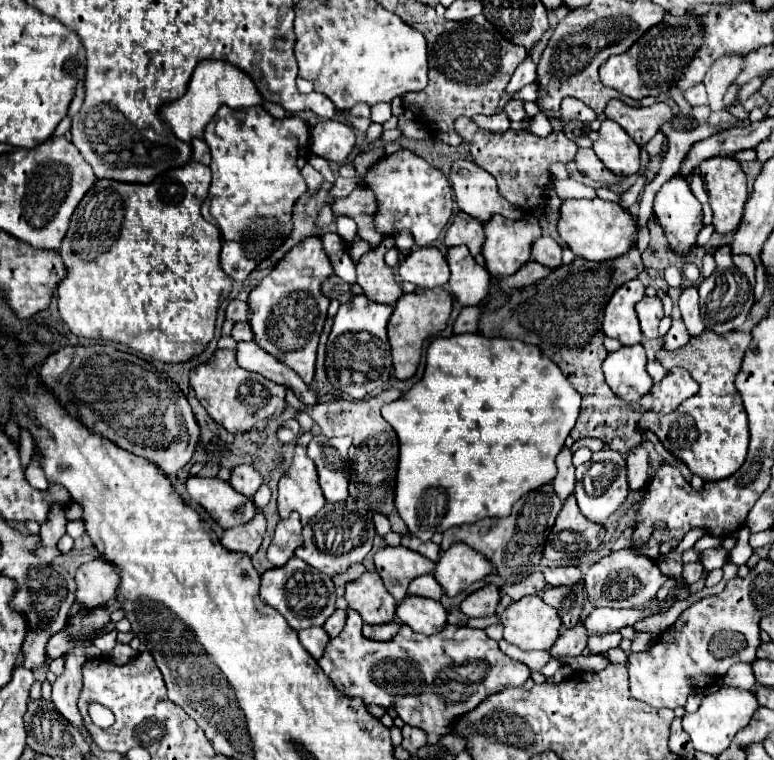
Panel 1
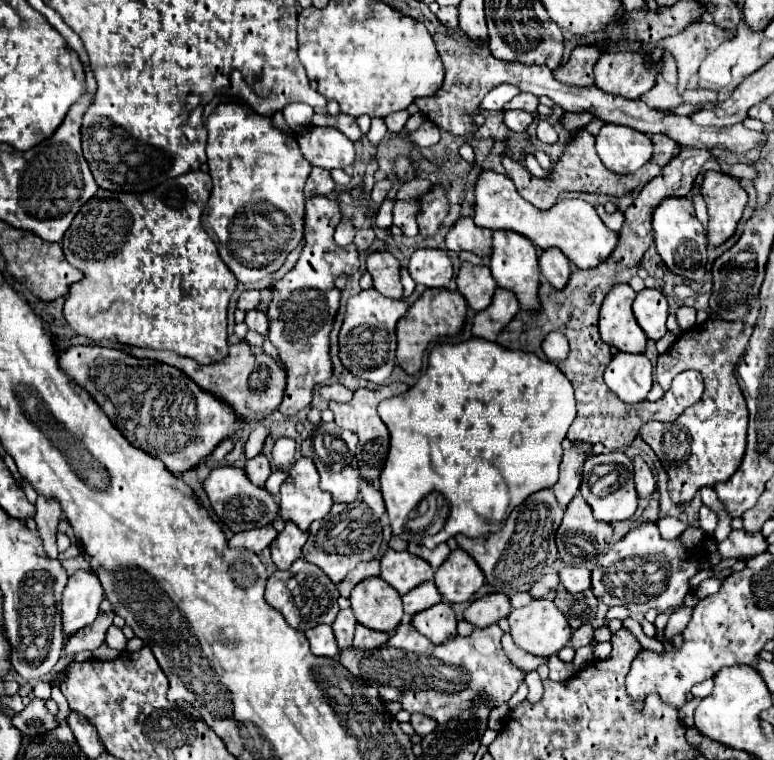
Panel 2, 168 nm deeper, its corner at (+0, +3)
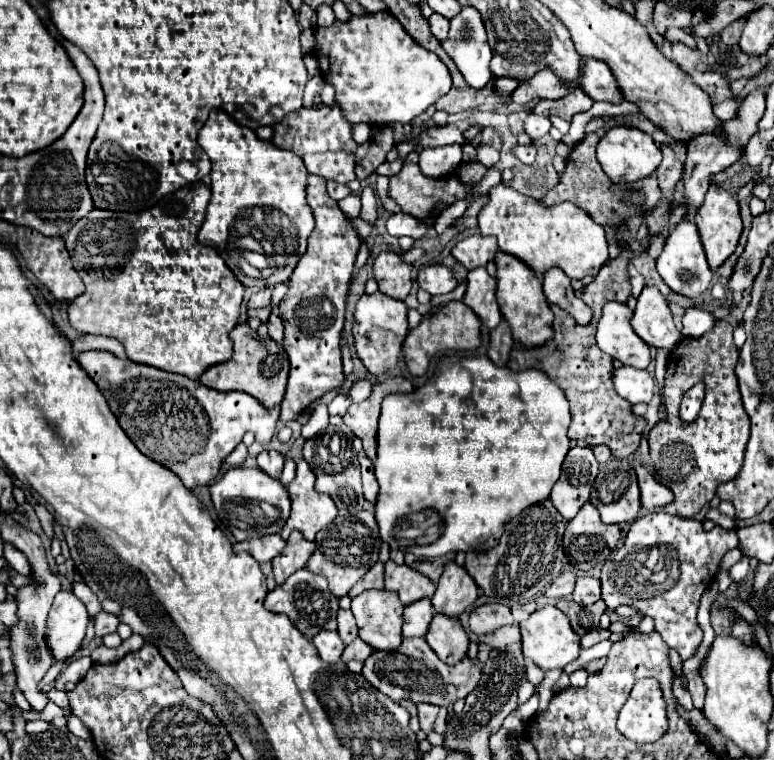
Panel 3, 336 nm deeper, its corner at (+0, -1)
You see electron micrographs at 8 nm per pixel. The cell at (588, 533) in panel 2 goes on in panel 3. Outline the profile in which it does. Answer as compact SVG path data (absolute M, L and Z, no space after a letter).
M586 503L580 513L566 525L564 551L576 569L590 571L608 559L618 541L620 527L602 523L598 509L592 503Z

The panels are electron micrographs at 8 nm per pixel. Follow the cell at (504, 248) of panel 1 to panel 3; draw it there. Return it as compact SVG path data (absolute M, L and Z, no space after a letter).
M498 253L496 257L496 281L498 281L498 305L502 311L502 317L510 323L512 337L514 341L520 341L524 347L540 347L546 341L554 337L552 331L552 321L554 313L550 311L550 305L542 293L542 285L538 277L532 273L530 267L526 267L520 259L508 255L508 253Z

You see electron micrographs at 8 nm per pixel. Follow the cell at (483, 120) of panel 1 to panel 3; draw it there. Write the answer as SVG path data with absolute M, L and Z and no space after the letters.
M528 115L526 121L524 121L524 127L526 127L526 133L532 137L532 139L540 139L544 135L550 133L552 129L552 123L548 117L538 117L538 115Z

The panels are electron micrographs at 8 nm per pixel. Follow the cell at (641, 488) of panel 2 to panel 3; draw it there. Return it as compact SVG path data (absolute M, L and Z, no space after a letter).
M636 465L634 471L638 475L638 485L642 491L642 507L644 509L656 511L660 507L674 503L674 493L668 487L664 487L662 483L658 483L642 465Z

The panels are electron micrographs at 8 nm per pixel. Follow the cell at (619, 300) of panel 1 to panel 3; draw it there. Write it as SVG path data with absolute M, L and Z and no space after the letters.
M614 301L606 303L598 321L596 343L604 353L612 355L624 365L646 369L650 365L650 347L644 345L644 341L640 341L640 337L634 333L630 319L632 311L628 305Z

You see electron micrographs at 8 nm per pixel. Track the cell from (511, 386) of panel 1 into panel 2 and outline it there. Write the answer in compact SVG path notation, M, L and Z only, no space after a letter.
M472 337L472 339L460 341L460 343L434 345L434 349L428 355L428 369L418 379L418 383L402 395L384 399L378 405L378 413L380 413L382 421L386 423L386 427L390 429L390 449L388 449L388 459L384 463L384 469L380 475L380 491L384 495L392 533L400 535L408 543L418 543L428 549L434 549L436 545L448 541L456 533L462 533L466 537L480 537L480 535L500 529L504 525L508 513L516 505L520 505L532 493L552 487L558 481L558 465L562 459L560 443L566 437L568 427L576 419L576 399L574 399L574 389L572 389L570 381L560 373L560 369L556 369L556 365L552 361L540 359L538 355L522 351L522 349L508 349L494 341Z

